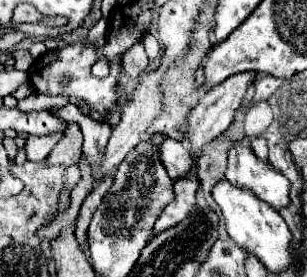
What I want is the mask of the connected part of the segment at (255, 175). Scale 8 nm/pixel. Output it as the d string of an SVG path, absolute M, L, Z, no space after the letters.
M244 144L230 150L226 180L230 180L230 184L238 184L240 188L250 188L254 196L274 206L274 210L282 210L290 204L290 182L272 166L258 160L256 154Z

